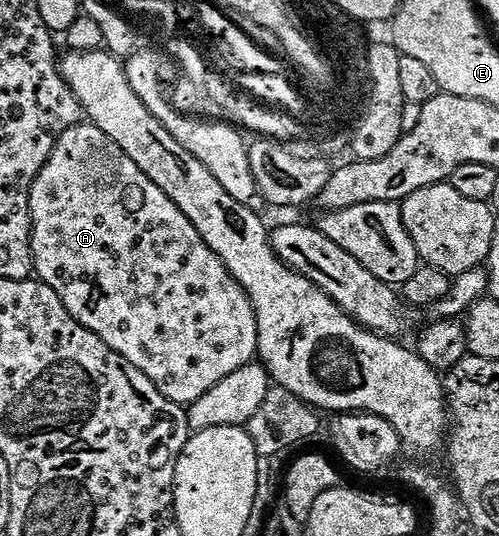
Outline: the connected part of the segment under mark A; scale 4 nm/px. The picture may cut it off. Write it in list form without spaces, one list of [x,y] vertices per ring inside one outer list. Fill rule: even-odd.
[[[81,123],[70,127],[58,139],[46,167],[34,179],[34,187],[30,191],[30,211],[32,212],[32,264],[34,273],[39,280],[50,286],[62,299],[66,311],[74,320],[84,325],[93,333],[98,335],[113,349],[119,357],[124,357],[134,367],[138,367],[146,374],[166,399],[182,406],[193,405],[210,387],[218,387],[226,375],[234,375],[242,367],[253,364],[258,357],[258,319],[256,311],[252,306],[252,300],[248,293],[240,286],[238,279],[230,275],[230,271],[222,263],[222,259],[214,251],[210,251],[208,244],[198,235],[194,223],[186,219],[186,215],[159,189],[148,176],[145,175],[97,125]]]

